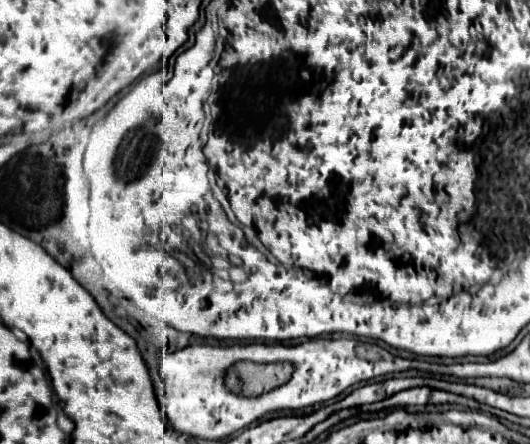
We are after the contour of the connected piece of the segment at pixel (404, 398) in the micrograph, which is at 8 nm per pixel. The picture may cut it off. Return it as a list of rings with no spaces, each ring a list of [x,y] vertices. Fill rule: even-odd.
[[[409,388],[403,392],[393,394],[387,400],[381,400],[377,404],[371,404],[371,410],[381,410],[381,408],[391,408],[391,406],[415,406],[415,404],[429,404],[431,398],[431,388]]]

